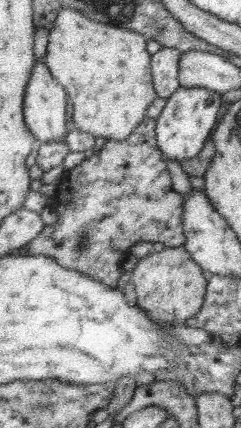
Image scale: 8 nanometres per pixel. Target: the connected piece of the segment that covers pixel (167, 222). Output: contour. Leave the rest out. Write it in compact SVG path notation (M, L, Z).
M145 116L127 139L120 141L106 140L99 151L93 153L89 158L84 159L76 167L64 172L59 184L57 185L57 191L55 193L55 199L58 200L57 206L55 206L55 210L58 212L58 219L52 225L47 225L44 228L44 231L36 240L33 240L30 245L21 248L19 255L44 255L52 257L57 261L57 263L59 263L59 265L64 265L67 269L73 269L77 272L84 273L87 277L96 278L97 281L101 282L101 284L105 286L113 287L113 280L117 282L117 278L121 276L121 272L119 272L121 252L127 252L127 250L109 250L109 248L131 248L135 242L159 242L166 248L176 248L177 246L183 245L184 234L182 231L182 220L180 215L183 210L183 194L175 193L175 191L171 190L171 181L169 180L167 167L165 167L165 158L163 158L156 145L154 124L155 121L153 118Z

